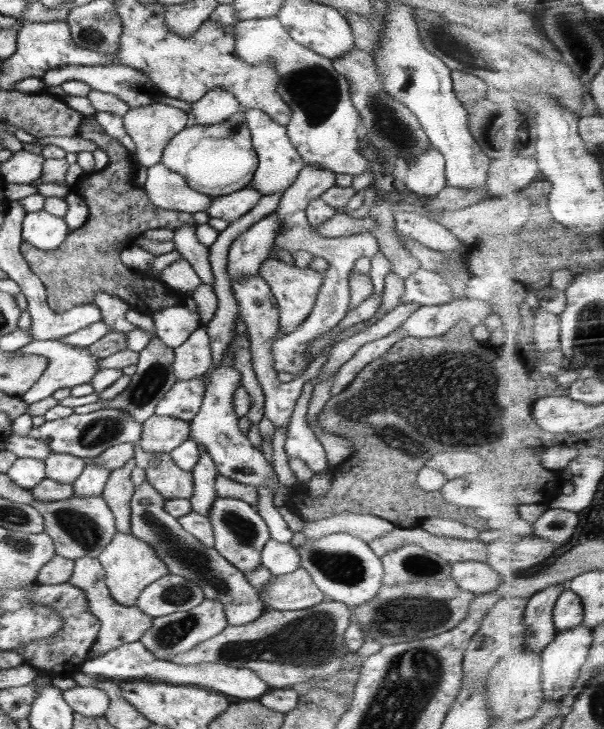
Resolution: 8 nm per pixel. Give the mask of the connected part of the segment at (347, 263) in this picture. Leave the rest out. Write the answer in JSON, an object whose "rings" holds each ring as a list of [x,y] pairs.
{"rings":[[[305,164],[298,173],[296,181],[286,191],[282,193],[282,200],[275,211],[280,222],[280,232],[274,242],[273,254],[270,258],[276,258],[276,253],[282,249],[289,253],[304,250],[314,257],[320,256],[328,261],[328,268],[323,273],[323,285],[318,293],[315,306],[312,308],[310,319],[314,332],[323,334],[327,330],[332,330],[348,314],[350,305],[349,279],[354,263],[360,258],[372,258],[378,253],[378,244],[372,233],[362,233],[348,237],[327,238],[318,236],[310,227],[306,218],[306,211],[310,201],[319,198],[323,192],[330,189],[335,184],[335,174],[311,164]]]}

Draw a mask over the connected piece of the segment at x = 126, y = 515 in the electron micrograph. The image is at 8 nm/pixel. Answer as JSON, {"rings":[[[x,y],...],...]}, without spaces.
{"rings":[[[131,459],[128,463],[111,471],[106,481],[101,497],[113,512],[117,532],[128,534],[131,529],[131,508],[129,502],[135,491],[131,481],[131,472],[135,467],[135,461]]]}

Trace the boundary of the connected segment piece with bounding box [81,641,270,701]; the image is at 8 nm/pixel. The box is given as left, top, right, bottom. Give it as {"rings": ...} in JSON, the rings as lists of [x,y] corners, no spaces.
{"rings":[[[140,641],[124,643],[118,648],[111,649],[100,658],[88,660],[81,667],[83,674],[87,676],[100,676],[109,680],[134,680],[162,682],[176,686],[194,686],[204,688],[210,692],[216,692],[225,696],[232,696],[241,701],[255,701],[260,699],[270,688],[264,680],[258,678],[258,674],[248,668],[228,667],[219,663],[200,663],[194,665],[178,665],[171,661],[158,660],[154,654]]]}

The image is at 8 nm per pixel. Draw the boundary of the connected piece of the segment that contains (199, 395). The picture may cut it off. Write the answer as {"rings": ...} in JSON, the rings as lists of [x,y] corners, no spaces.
{"rings":[[[203,376],[190,380],[177,380],[158,401],[155,413],[158,416],[174,417],[188,423],[199,411],[204,393]]]}

